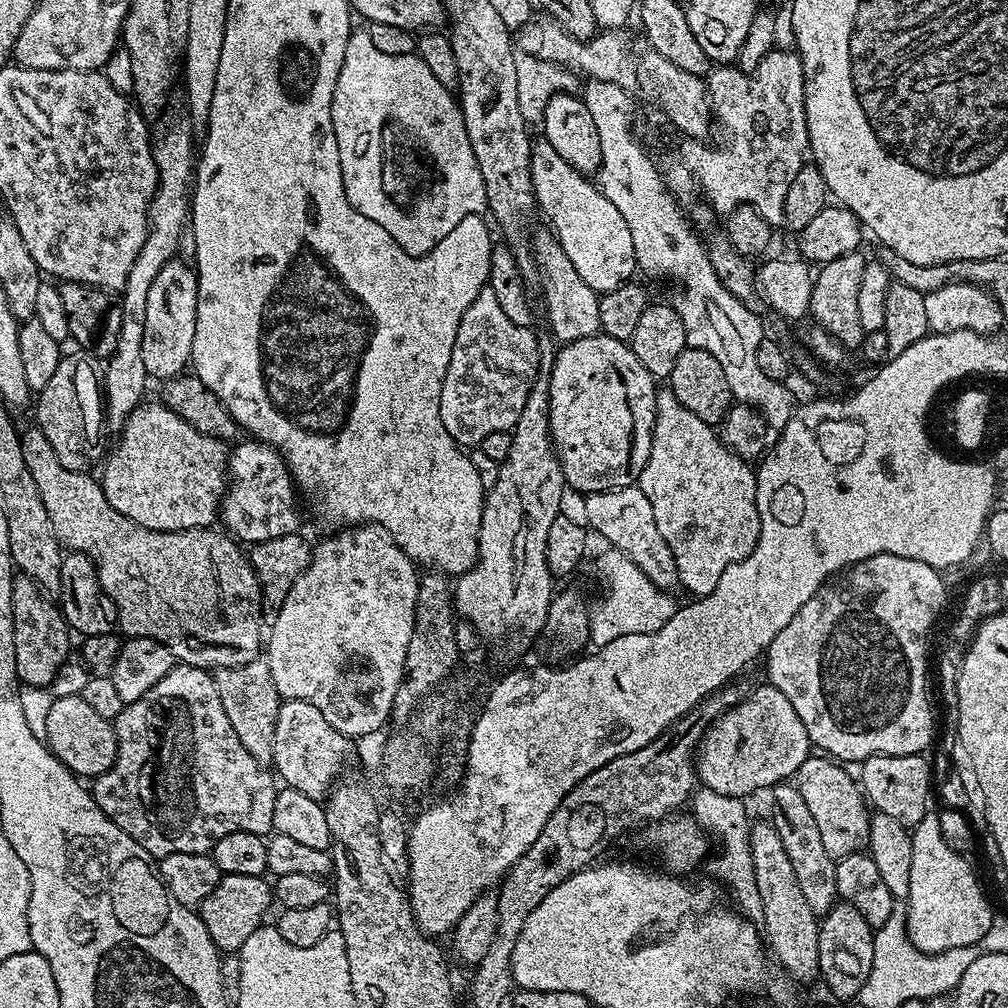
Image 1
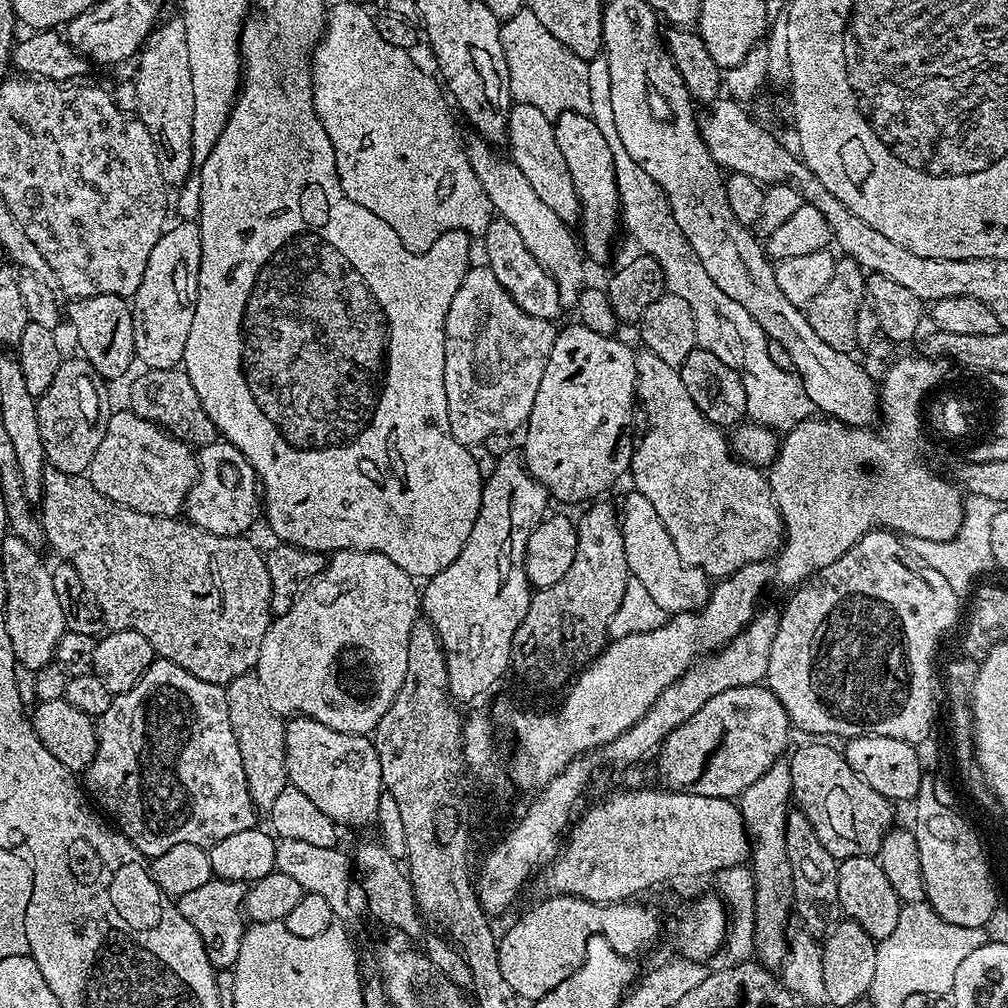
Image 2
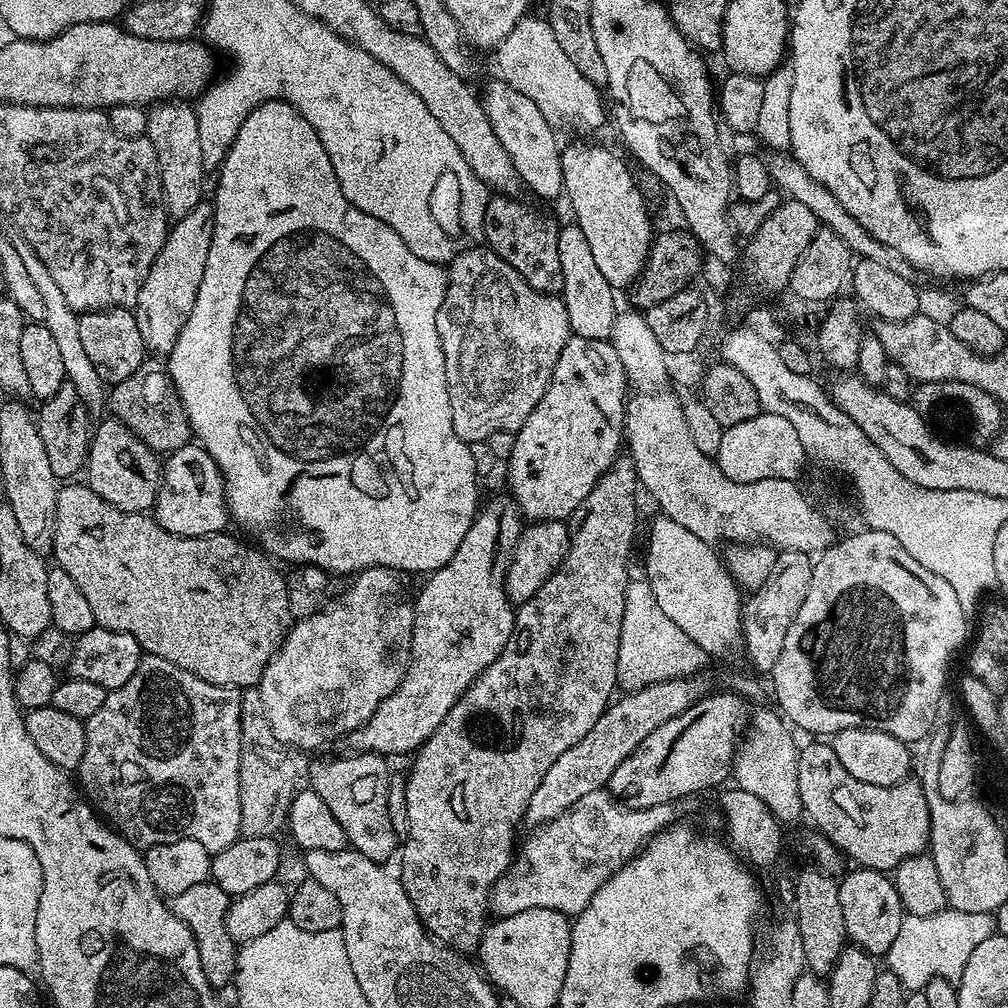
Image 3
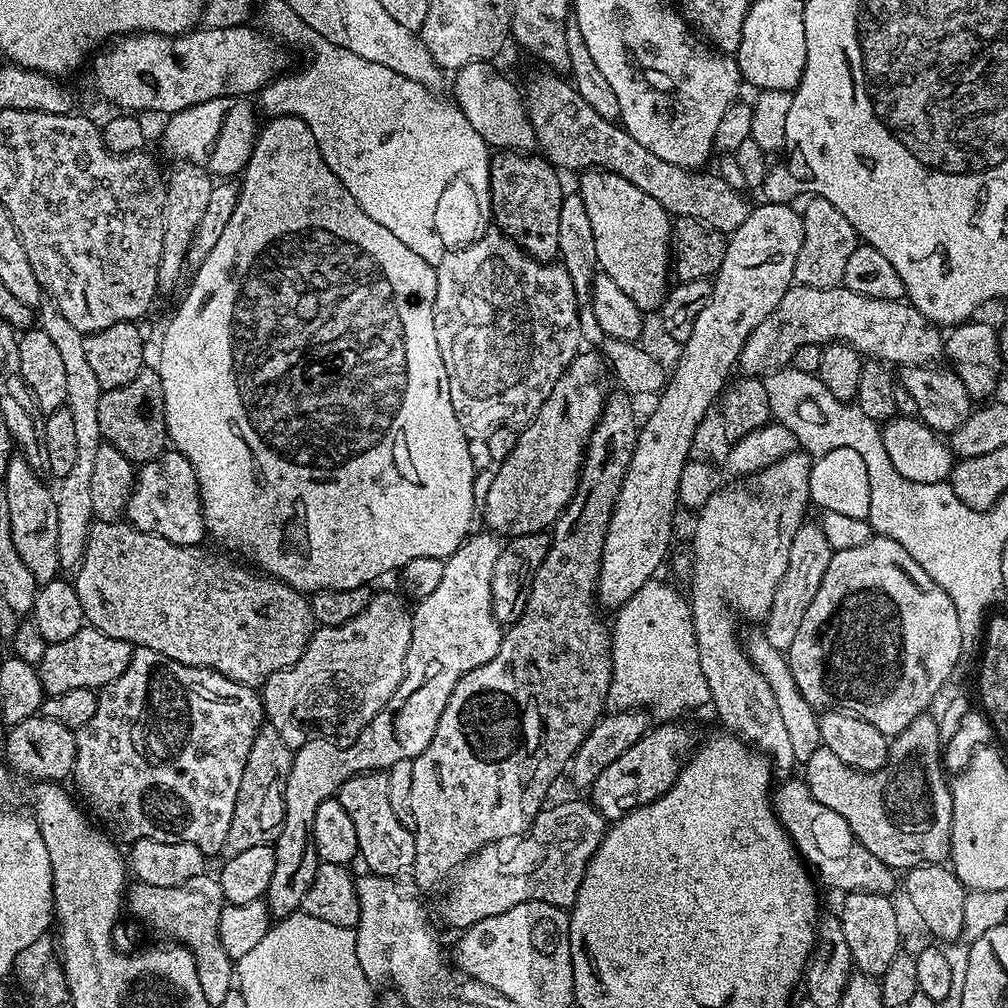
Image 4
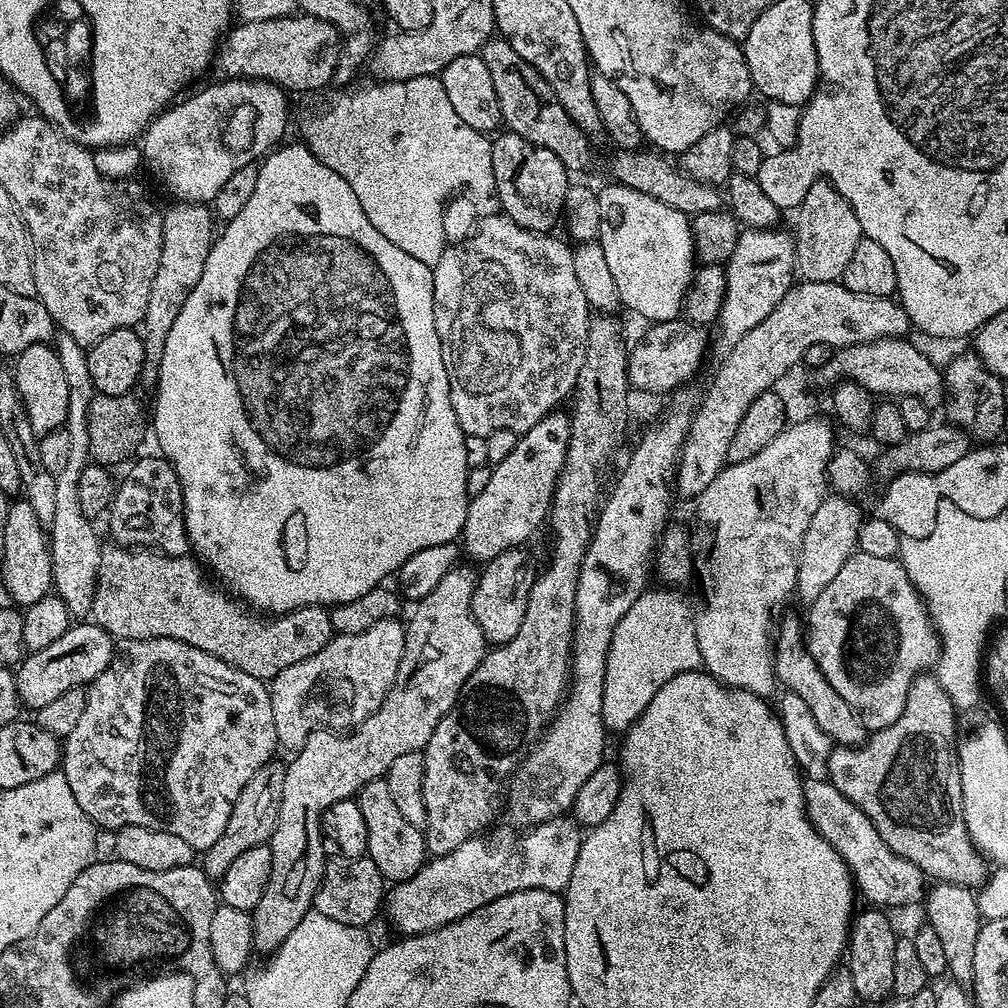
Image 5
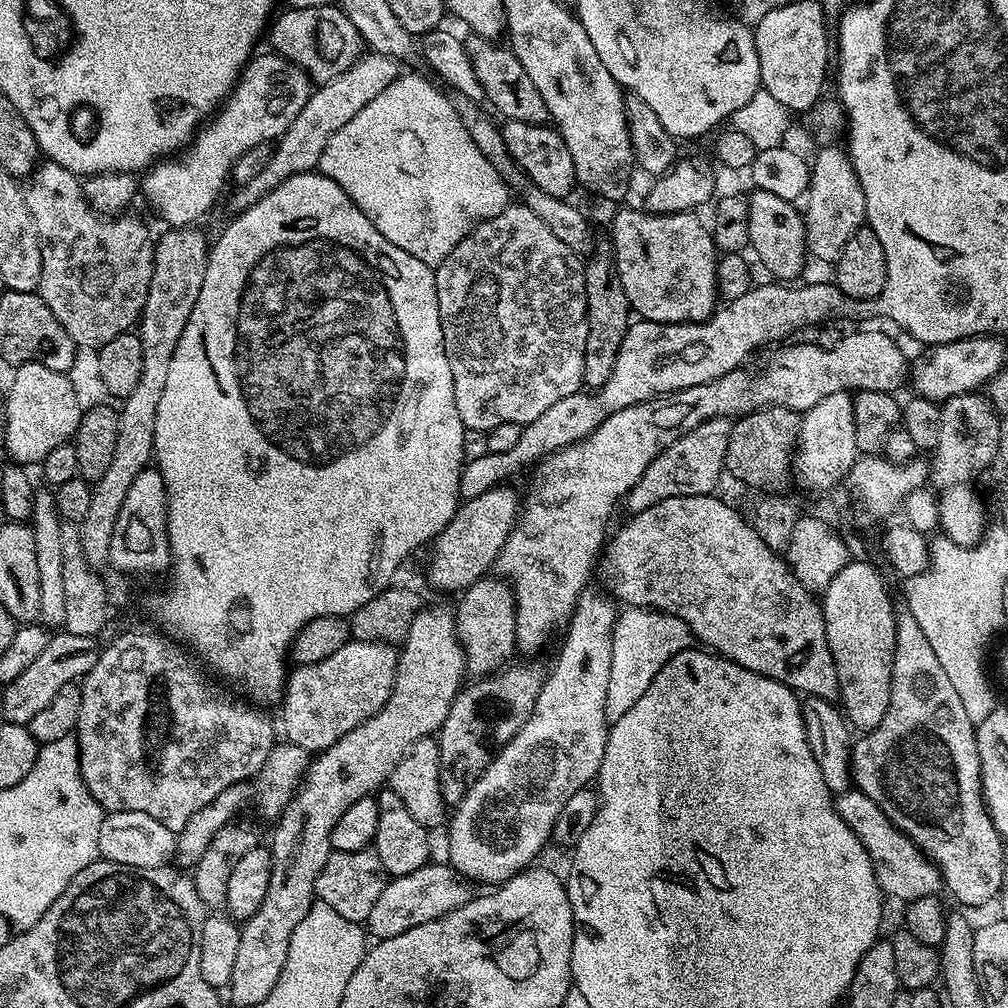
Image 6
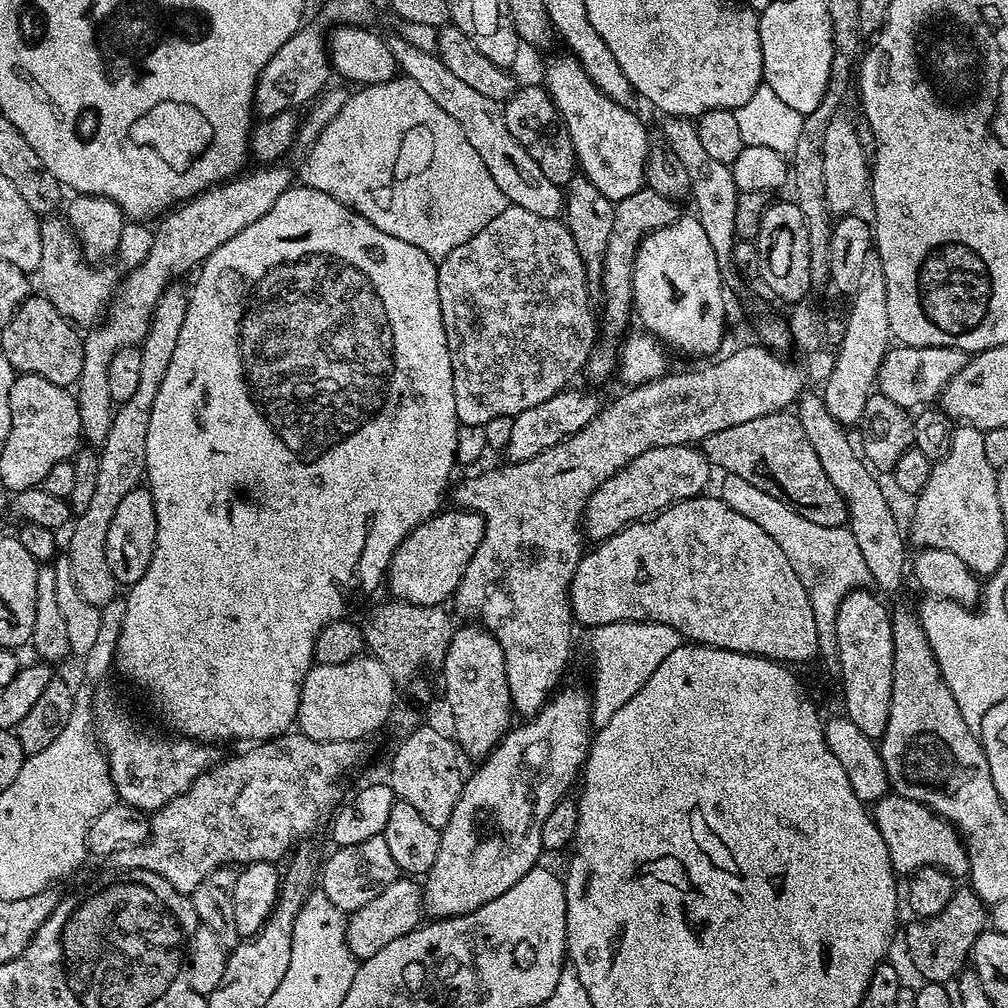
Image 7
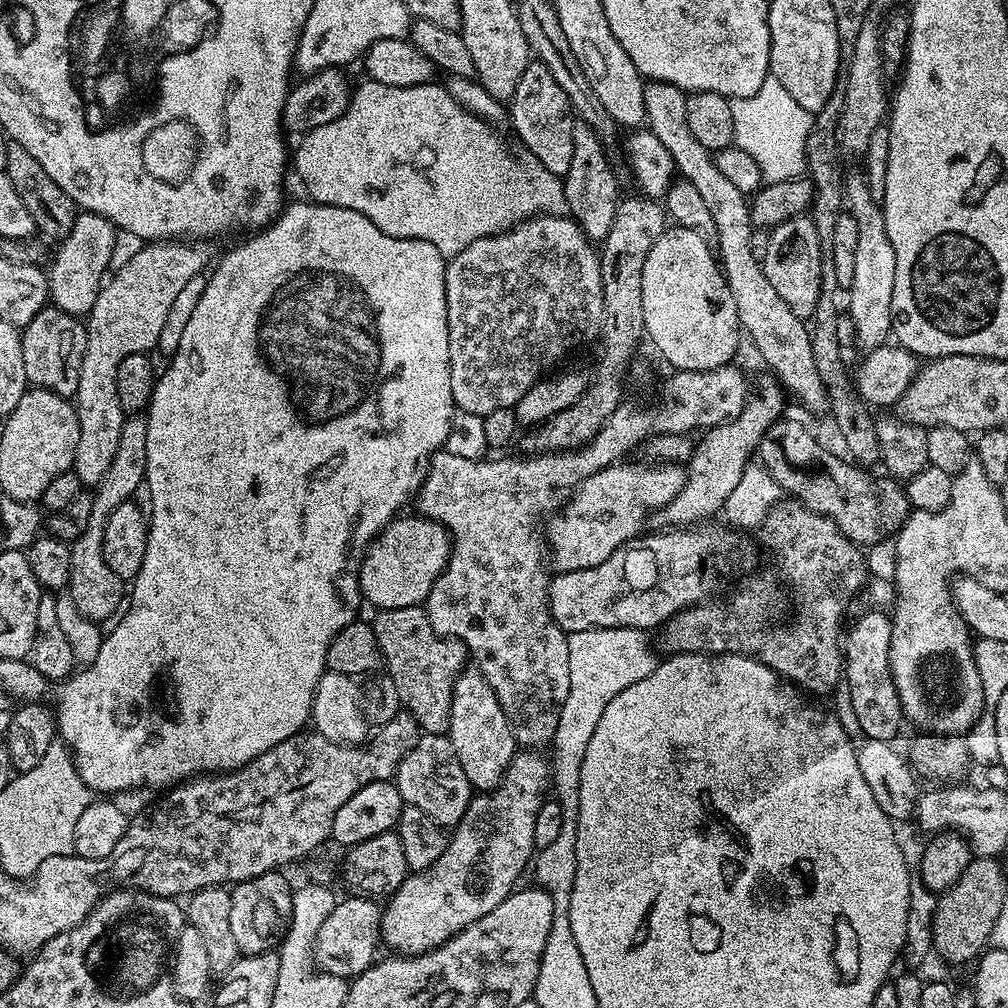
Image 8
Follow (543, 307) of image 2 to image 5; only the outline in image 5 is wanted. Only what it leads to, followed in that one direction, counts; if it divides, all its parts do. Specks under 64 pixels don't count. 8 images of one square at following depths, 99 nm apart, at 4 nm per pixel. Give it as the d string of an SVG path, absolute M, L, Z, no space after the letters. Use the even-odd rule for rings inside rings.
M504 130L492 140L492 169L496 203L503 215L526 230L545 234L551 233L556 223L561 223L570 173L554 150L546 150L546 146L536 146L526 138Z

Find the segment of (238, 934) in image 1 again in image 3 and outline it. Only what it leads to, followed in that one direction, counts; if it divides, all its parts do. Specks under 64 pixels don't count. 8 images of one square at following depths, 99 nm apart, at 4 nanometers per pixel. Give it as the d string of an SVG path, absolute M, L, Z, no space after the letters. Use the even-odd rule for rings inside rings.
M205 882L198 886L190 886L190 890L182 890L182 894L171 897L172 912L194 934L194 942L198 946L198 958L202 958L202 974L206 974L206 982L219 990L222 986L233 983L236 979L236 953L238 945L230 938L226 930L226 914L230 897L217 884Z

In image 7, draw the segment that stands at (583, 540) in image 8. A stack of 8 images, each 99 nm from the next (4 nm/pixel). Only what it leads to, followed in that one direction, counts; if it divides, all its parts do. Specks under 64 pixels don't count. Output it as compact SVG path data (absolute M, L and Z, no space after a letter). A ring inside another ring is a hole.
M691 444L658 446L646 450L646 454L638 454L638 458L634 458L634 462L630 462L622 470L618 470L618 474L606 478L606 482L602 482L602 486L598 486L598 490L594 490L594 494L590 494L582 517L583 535L587 539L589 536L592 542L605 540L618 534L628 525L635 524L638 520L651 518L680 500L689 500L692 496L701 495L707 489L704 487L708 484L708 471L710 471L708 457L699 447Z

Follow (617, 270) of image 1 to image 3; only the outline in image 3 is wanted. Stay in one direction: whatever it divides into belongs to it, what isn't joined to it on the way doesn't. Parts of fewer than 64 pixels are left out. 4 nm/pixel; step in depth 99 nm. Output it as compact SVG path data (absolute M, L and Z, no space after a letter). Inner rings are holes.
M494 78L482 91L482 103L486 118L502 142L502 150L510 154L510 162L520 175L521 185L529 188L536 196L552 200L564 192L564 175L560 161L561 145L556 144L554 124L542 116L542 111L525 95L518 93L501 78Z

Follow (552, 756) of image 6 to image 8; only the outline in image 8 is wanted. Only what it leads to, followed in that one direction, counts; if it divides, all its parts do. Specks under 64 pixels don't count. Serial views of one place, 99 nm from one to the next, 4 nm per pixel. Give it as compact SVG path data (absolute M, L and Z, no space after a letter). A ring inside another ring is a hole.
M536 750L517 751L516 757L508 763L508 769L504 774L504 780L500 787L493 788L490 792L473 795L471 802L468 803L466 814L456 823L455 828L451 829L448 845L443 854L426 870L409 874L402 882L402 886L398 886L396 893L393 894L393 896L387 897L380 918L380 938L385 945L389 944L389 946L392 947L389 949L391 949L393 953L402 956L423 956L426 952L434 951L435 948L442 946L454 934L458 934L463 928L470 926L470 922L474 922L478 918L490 914L490 910L494 910L494 906L498 906L517 887L516 879L523 874L524 867L526 867L527 864L529 867L530 861L533 859L534 845L532 839L534 838L534 818L545 802L545 793L543 794L543 792L545 791L547 793L550 788L550 764L545 757L543 760L539 754L540 752Z

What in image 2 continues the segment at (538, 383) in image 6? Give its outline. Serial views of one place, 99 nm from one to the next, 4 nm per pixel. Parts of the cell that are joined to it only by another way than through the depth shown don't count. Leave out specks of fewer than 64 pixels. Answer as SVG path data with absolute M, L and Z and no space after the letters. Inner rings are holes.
M486 266L469 267L444 323L446 410L450 430L460 444L482 444L486 438L490 438L490 434L515 433L527 425L528 415L534 406L534 394L538 394L538 382L542 382L557 331L553 321L530 318L530 314L526 314L526 310L522 310L522 306L510 298L502 282L498 282L498 278L494 278Z

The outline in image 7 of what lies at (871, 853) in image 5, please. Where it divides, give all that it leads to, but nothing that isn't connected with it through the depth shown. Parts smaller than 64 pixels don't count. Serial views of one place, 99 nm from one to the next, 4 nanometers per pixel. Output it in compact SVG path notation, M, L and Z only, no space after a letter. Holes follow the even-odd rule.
M889 794L875 801L871 813L882 834L882 842L886 842L892 869L897 874L911 874L920 868L940 868L953 878L967 877L968 850L960 833L925 804Z

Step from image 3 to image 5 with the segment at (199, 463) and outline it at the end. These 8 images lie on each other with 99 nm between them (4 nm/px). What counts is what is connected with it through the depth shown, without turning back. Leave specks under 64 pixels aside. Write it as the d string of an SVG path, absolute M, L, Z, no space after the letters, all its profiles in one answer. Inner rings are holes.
M141 455L127 465L124 481L119 481L107 513L108 528L117 545L125 548L151 548L168 556L189 555L190 545L184 525L182 486L174 466L163 456Z

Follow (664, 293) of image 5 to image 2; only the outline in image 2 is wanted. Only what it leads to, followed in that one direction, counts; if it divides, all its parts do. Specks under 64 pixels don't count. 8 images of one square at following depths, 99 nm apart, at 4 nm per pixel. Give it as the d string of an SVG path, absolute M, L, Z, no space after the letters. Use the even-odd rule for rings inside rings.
M565 112L554 123L558 150L562 150L562 158L566 158L566 167L570 170L570 178L574 178L574 190L580 199L578 232L582 237L583 251L591 263L593 260L596 264L604 264L612 252L616 224L618 228L622 220L614 154L610 154L610 146L606 146L606 134L598 130L591 115Z

